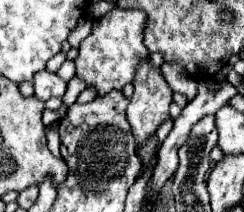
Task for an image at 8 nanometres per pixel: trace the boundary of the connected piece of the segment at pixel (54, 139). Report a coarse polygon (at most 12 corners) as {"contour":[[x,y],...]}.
{"contour":[[59,126],[46,130],[48,149],[60,154]]}

